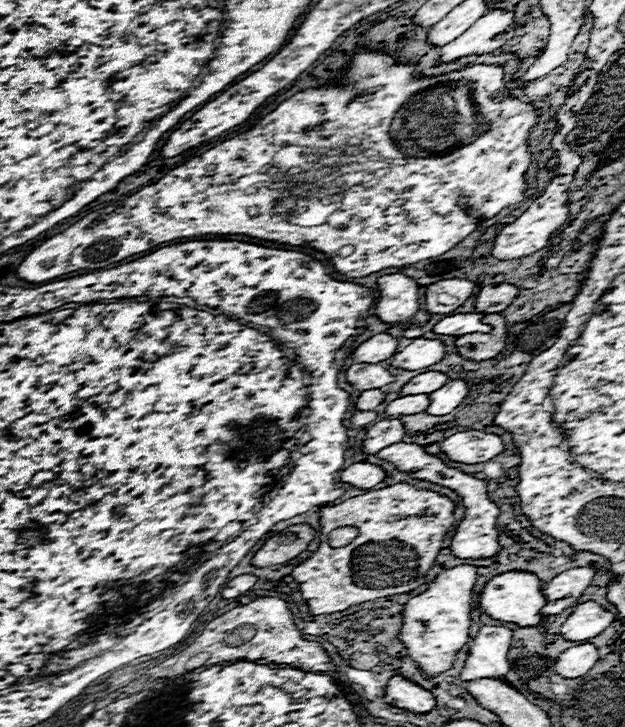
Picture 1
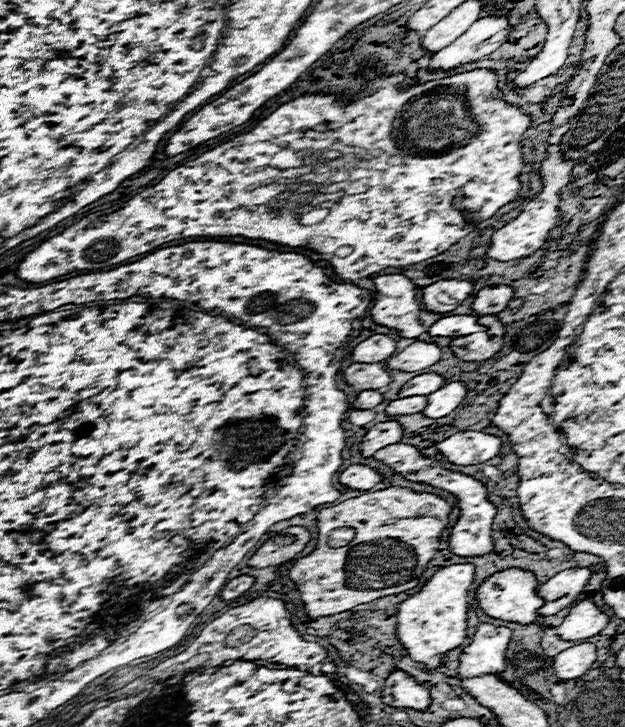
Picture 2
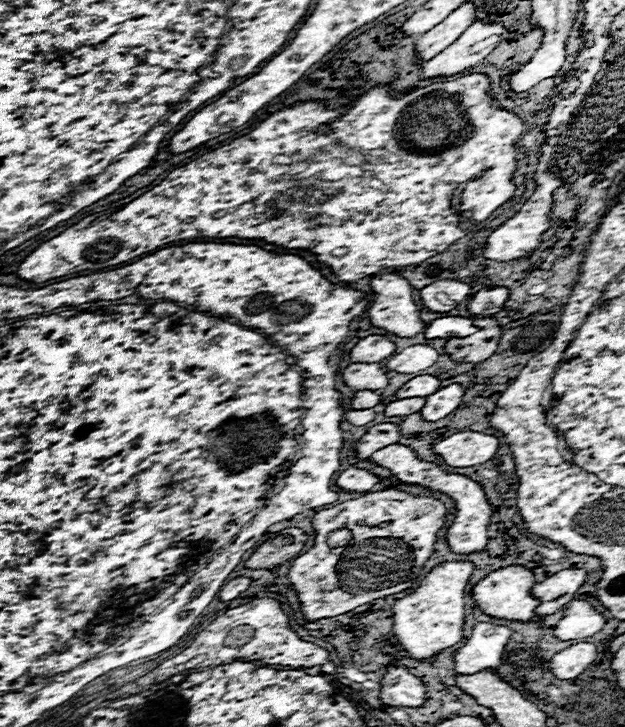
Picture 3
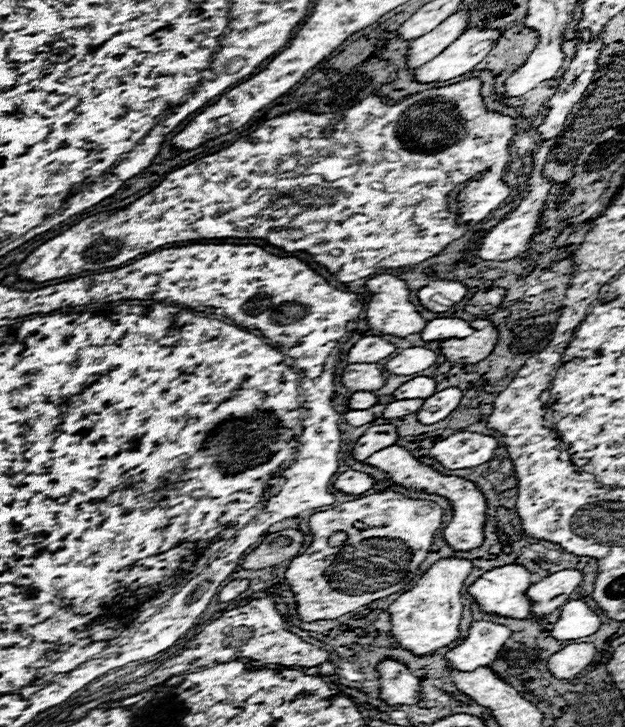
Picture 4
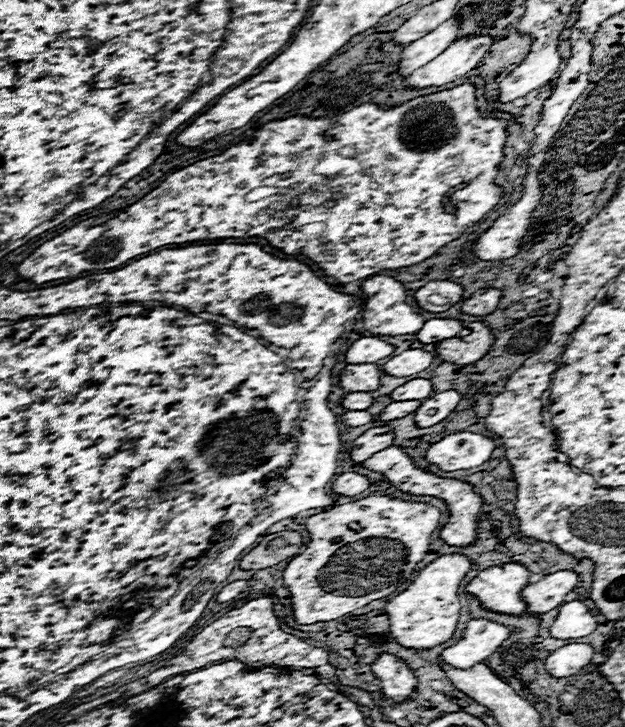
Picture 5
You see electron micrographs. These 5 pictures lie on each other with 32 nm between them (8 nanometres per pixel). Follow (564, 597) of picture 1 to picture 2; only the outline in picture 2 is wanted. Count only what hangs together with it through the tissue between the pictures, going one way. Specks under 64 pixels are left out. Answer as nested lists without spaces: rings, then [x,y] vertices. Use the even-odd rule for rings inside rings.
[[[570,568],[542,582],[538,588],[538,594],[544,598],[544,606],[538,610],[540,616],[558,614],[566,606],[574,604],[592,574],[594,572],[588,568]]]

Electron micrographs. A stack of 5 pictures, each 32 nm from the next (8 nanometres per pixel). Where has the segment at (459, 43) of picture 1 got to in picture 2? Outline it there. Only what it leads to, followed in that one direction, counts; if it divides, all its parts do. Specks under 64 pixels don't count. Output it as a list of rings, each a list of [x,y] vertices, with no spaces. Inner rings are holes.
[[[484,16],[468,28],[462,36],[458,36],[452,44],[442,48],[434,58],[430,68],[452,68],[462,66],[470,60],[484,58],[500,48],[510,38],[510,24],[508,16]]]

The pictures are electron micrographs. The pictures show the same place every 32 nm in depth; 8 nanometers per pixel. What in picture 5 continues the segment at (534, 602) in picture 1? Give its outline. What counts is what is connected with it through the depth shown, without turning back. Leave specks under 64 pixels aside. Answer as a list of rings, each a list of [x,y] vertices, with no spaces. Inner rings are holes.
[[[510,562],[504,566],[492,566],[480,572],[468,586],[466,592],[476,596],[482,608],[498,614],[524,616],[528,604],[520,596],[530,584],[530,572],[522,564]]]

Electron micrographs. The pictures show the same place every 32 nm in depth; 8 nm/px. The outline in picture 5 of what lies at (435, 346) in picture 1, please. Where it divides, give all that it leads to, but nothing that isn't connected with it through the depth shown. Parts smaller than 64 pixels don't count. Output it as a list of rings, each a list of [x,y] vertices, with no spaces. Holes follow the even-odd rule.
[[[410,348],[402,354],[394,356],[390,362],[384,364],[384,372],[390,376],[414,376],[422,370],[426,370],[436,356],[432,352],[426,352],[422,348]]]

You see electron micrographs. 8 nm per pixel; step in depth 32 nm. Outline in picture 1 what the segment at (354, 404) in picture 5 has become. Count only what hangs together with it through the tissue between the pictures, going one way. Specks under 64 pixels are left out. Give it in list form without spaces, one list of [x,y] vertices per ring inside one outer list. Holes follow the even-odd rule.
[[[372,390],[372,392],[362,392],[360,398],[356,400],[358,410],[374,410],[378,404],[382,404],[386,394],[382,390]]]

